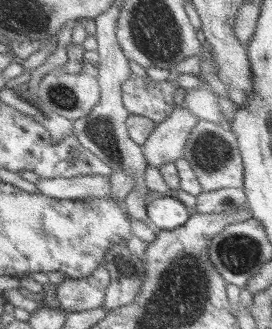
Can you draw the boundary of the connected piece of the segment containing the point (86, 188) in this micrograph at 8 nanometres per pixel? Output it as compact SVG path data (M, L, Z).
M88 175L63 179L38 179L36 183L40 194L55 198L84 201L86 198L109 196L110 177Z

